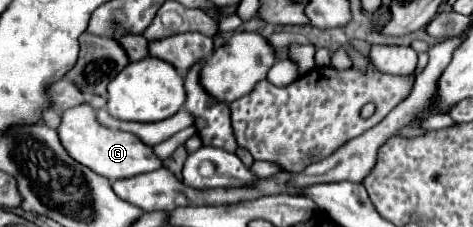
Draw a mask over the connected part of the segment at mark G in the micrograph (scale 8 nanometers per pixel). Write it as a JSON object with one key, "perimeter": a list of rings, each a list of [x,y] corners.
{"perimeter":[[[89,104],[69,108],[61,114],[59,138],[61,138],[61,144],[65,146],[67,154],[73,160],[81,162],[83,166],[93,170],[95,174],[109,178],[111,182],[115,182],[119,178],[129,178],[129,176],[153,172],[153,170],[159,170],[163,166],[163,162],[155,156],[153,148],[147,146],[143,140],[139,140],[135,134],[119,132],[119,130],[111,130],[111,128],[101,126],[97,122],[95,110]]]}

